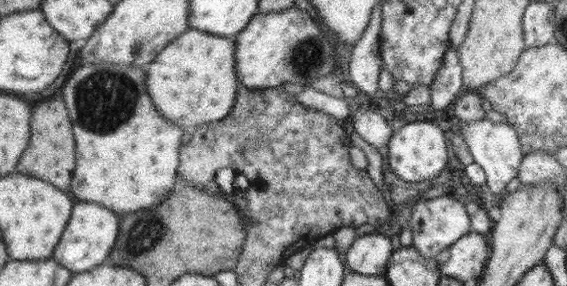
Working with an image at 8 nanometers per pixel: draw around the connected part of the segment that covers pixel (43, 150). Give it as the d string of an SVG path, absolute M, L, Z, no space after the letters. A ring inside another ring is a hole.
M47 101L47 103L37 105L31 115L31 141L21 154L17 171L23 175L37 177L37 179L46 181L57 189L69 193L75 166L75 138L71 120L65 111L65 103L63 101Z

